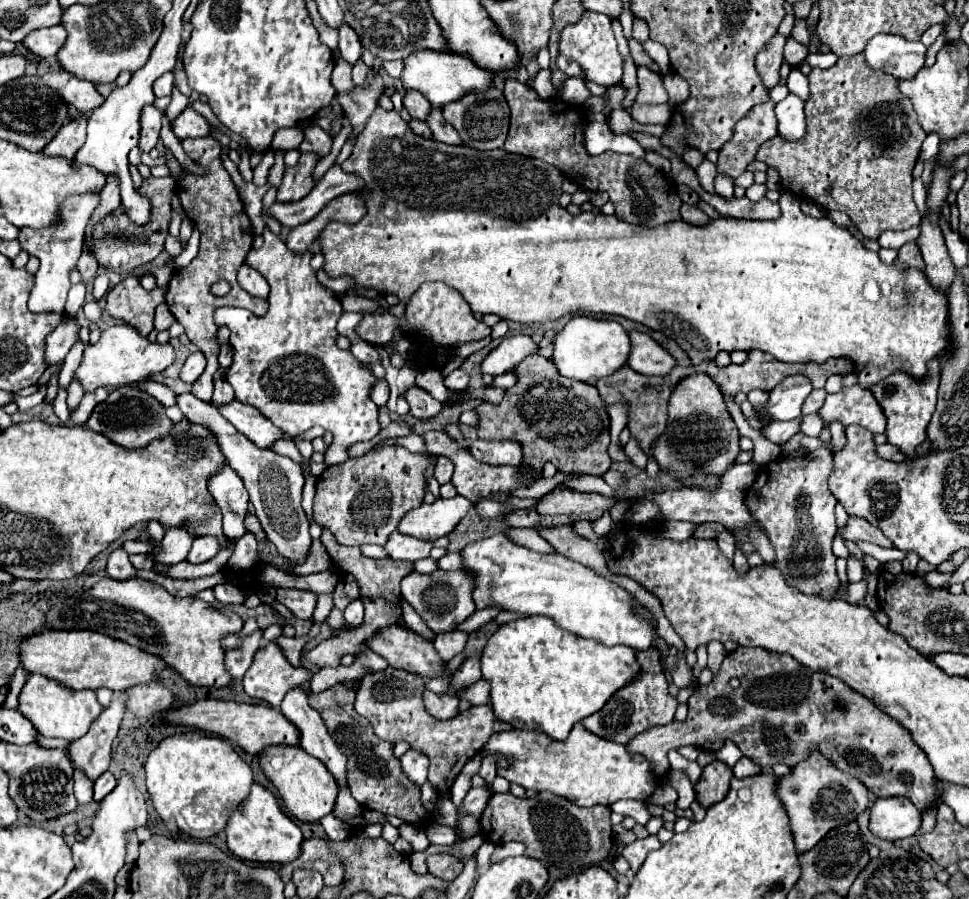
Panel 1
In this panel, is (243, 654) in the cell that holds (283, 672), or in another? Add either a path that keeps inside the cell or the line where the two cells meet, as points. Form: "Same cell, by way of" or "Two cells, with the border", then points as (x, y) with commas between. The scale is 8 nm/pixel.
Two cells, with the border (241, 682), (243, 676), (248, 672), (249, 666), (251, 666), (251, 664), (253, 663), (253, 658), (256, 656), (258, 649), (263, 644)

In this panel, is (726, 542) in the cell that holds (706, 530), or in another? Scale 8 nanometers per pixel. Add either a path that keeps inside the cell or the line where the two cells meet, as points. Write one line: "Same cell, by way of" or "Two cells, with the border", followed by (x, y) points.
Two cells, with the border (715, 540), (719, 534), (728, 530)

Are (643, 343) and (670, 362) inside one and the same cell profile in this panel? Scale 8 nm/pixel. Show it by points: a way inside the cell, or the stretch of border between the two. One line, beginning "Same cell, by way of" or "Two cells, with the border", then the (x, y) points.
Same cell, by way of (657, 352)

